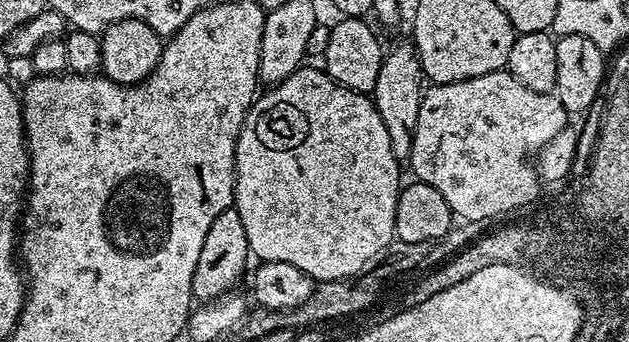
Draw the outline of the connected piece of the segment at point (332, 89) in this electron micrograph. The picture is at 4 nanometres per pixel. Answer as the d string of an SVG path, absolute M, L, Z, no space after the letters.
M301 67L282 79L282 83L265 88L253 100L248 114L240 128L236 140L236 191L234 208L242 219L242 227L246 230L246 243L249 254L257 262L273 261L274 263L290 263L298 267L298 271L306 271L313 282L346 279L363 273L369 263L375 262L387 250L394 240L396 228L394 215L396 204L400 198L402 180L400 181L401 162L396 160L394 151L390 151L390 135L386 135L386 127L382 123L382 115L378 115L376 103L367 93L356 93L353 89L342 87L323 68L308 69Z

